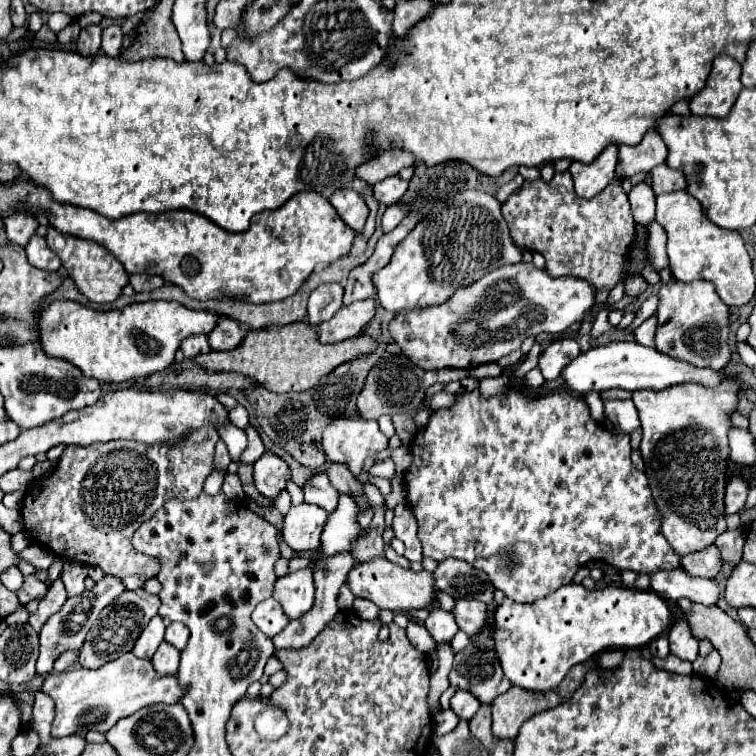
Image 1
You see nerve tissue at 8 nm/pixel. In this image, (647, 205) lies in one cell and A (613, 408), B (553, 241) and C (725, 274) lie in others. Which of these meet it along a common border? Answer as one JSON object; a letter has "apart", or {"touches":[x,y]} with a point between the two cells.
{"A":"apart","B":{"touches":[631,210]},"C":{"touches":[655,207]}}

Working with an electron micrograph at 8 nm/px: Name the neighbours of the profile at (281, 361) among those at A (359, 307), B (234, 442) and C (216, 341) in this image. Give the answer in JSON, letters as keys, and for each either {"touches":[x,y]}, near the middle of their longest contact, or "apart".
{"A":{"touches":[335,342]},"B":"apart","C":{"touches":[230,349]}}

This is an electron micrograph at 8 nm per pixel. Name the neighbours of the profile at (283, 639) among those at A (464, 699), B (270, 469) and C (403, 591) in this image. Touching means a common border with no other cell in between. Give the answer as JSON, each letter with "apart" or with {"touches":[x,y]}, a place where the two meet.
{"A":"apart","B":"apart","C":{"touches":[348,571]}}

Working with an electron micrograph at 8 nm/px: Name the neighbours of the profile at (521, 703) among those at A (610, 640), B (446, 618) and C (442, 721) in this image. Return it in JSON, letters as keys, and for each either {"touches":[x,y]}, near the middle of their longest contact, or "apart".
{"A":{"touches":[533,691]},"B":"apart","C":"apart"}

